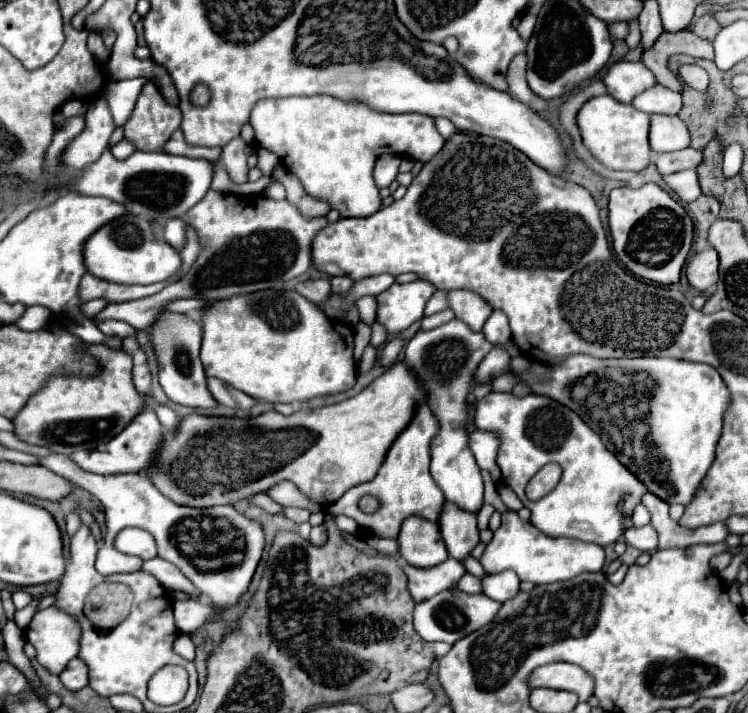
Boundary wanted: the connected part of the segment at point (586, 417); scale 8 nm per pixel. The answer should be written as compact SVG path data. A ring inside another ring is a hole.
M569 355L557 365L531 361L531 367L519 375L519 383L525 383L535 395L547 395L573 409L651 493L681 505L693 499L715 459L723 411L729 405L729 391L717 369L671 357L595 359ZM625 375L629 375L627 383L623 383Z

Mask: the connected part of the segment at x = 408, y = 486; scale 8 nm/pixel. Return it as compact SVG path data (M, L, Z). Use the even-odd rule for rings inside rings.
M423 405L421 409L417 409L411 425L407 425L407 429L391 445L375 479L349 489L337 503L329 505L327 511L331 511L333 515L337 515L337 513L347 515L347 517L355 519L363 529L369 529L369 533L373 533L375 537L385 537L385 539L397 539L399 529L403 525L401 521L405 521L411 515L437 523L439 513L443 511L443 505L445 505L445 497L443 497L441 489L435 485L435 481L429 475L431 441L435 439L437 433L439 433L437 417L431 413L431 409L427 405ZM363 495L371 495L379 501L379 509L373 515L365 515L359 509L359 497L363 497Z

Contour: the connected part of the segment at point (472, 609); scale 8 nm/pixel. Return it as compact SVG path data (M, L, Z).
M451 589L451 591L439 593L427 601L417 603L415 613L413 613L413 625L415 625L415 631L425 641L445 641L445 643L453 645L455 641L463 639L465 635L491 623L499 609L501 609L501 603L489 599L483 593L481 595L467 595L459 589Z

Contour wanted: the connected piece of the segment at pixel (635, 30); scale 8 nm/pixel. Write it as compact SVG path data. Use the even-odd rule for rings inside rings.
M635 17L635 19L631 19L627 25L629 25L629 33L627 33L627 37L625 37L625 43L633 49L633 47L637 47L637 45L639 45L639 41L641 41L641 33L639 33L639 19Z

